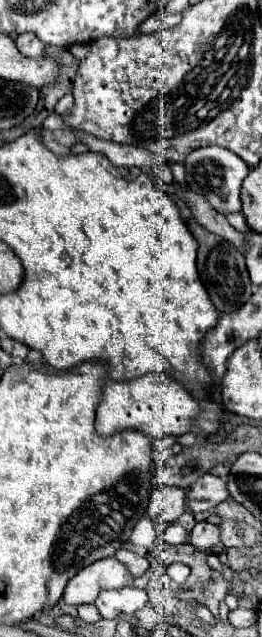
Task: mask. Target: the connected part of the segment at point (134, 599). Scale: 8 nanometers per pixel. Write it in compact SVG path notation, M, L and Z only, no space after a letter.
M133 586L119 588L119 590L103 590L95 600L101 618L133 616L145 604L147 604L147 592Z

